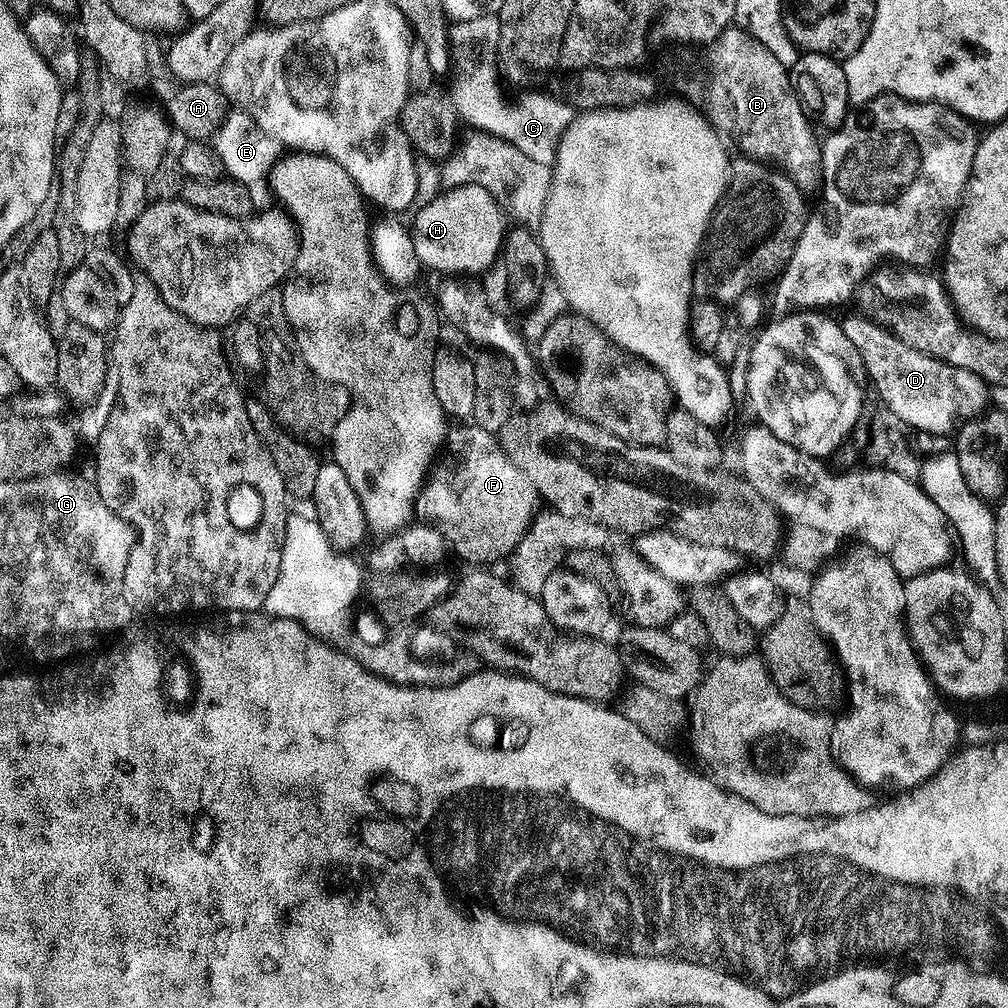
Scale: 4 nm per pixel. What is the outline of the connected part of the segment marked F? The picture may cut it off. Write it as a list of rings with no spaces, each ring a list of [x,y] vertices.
[[[471,422],[456,427],[449,431],[446,441],[447,451],[450,450],[455,455],[453,468],[448,464],[440,466],[438,464],[431,471],[416,498],[415,513],[424,512],[422,520],[435,523],[451,549],[462,559],[470,562],[469,565],[492,566],[490,564],[495,560],[503,561],[519,547],[521,540],[527,536],[529,528],[532,527],[542,501],[530,478],[526,478],[526,474],[522,474],[522,470],[518,470],[518,466],[514,466],[510,458],[506,458],[506,454],[500,449],[497,433]]]

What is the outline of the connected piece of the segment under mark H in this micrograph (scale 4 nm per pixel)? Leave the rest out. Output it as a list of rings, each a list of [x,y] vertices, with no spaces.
[[[476,185],[447,189],[440,194],[413,211],[410,231],[415,256],[425,269],[440,270],[442,274],[479,275],[478,272],[490,267],[501,253],[506,216]]]

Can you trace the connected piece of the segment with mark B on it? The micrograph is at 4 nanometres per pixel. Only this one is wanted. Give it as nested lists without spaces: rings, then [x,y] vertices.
[[[729,26],[718,34],[706,48],[708,65],[708,112],[717,129],[722,130],[725,137],[732,136],[732,140],[741,148],[743,155],[749,160],[759,162],[764,166],[771,166],[779,170],[791,180],[794,187],[803,194],[809,194],[821,187],[822,169],[820,167],[821,141],[816,140],[812,133],[813,121],[802,110],[792,88],[792,78],[789,69],[784,68],[782,62],[774,58],[766,46],[756,41],[750,33],[737,26]]]

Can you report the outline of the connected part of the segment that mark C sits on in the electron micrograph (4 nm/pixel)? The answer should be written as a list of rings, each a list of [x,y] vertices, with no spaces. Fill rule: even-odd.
[[[492,13],[490,15],[483,15],[481,18],[468,19],[466,21],[457,21],[455,26],[449,31],[449,68],[448,72],[451,73],[454,77],[451,78],[450,82],[450,90],[448,90],[448,97],[452,104],[452,108],[456,112],[457,119],[460,119],[463,123],[464,121],[468,124],[467,127],[471,129],[488,132],[500,139],[504,139],[504,141],[509,142],[510,144],[516,146],[518,150],[521,150],[525,156],[529,156],[531,160],[534,162],[542,162],[547,165],[551,165],[552,161],[555,160],[555,152],[556,147],[560,142],[561,134],[565,132],[565,130],[573,123],[576,117],[575,109],[569,107],[567,103],[561,100],[559,97],[553,96],[550,97],[546,94],[542,94],[540,92],[526,92],[520,98],[520,104],[511,104],[510,101],[507,100],[504,90],[502,88],[502,76],[500,73],[499,67],[499,56],[497,54],[497,46],[500,44],[501,38],[501,24],[499,15]]]

